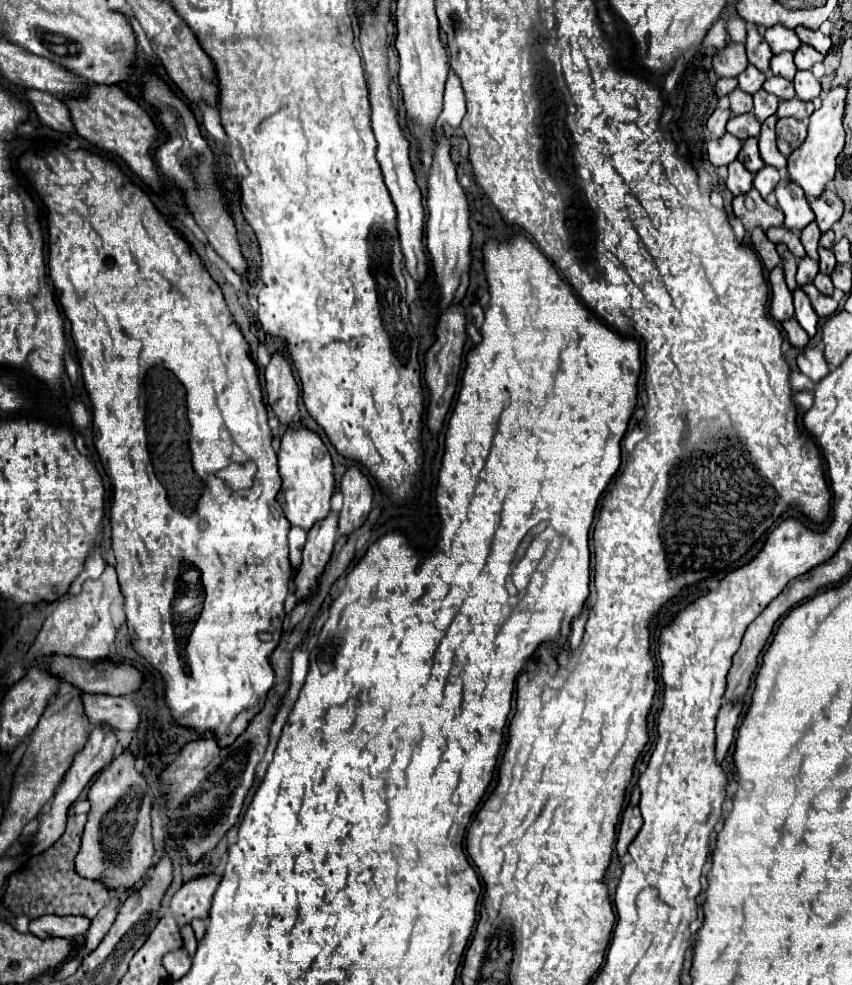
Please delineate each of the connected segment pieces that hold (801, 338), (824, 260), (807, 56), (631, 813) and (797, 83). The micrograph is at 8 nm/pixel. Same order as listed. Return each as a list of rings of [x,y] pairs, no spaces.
[[[792,319],[792,321],[784,321],[782,327],[786,329],[786,335],[788,335],[788,341],[790,341],[792,347],[796,347],[796,349],[804,349],[804,347],[808,345],[810,337],[808,337],[806,331],[798,325],[796,319]]]
[[[818,249],[820,251],[820,271],[824,273],[824,275],[832,275],[832,271],[834,271],[834,265],[836,265],[836,259],[834,259],[834,253],[830,251],[830,249]]]
[[[800,45],[800,49],[794,53],[796,57],[796,67],[798,69],[812,69],[814,63],[818,61],[824,61],[824,55],[818,53],[814,47],[810,45]]]
[[[638,789],[632,791],[630,801],[622,813],[622,823],[620,823],[620,831],[618,831],[618,841],[616,841],[616,853],[618,857],[622,857],[628,849],[628,845],[632,843],[632,839],[636,837],[636,833],[640,831],[642,825],[642,817],[638,811]]]
[[[798,71],[794,77],[794,87],[796,87],[796,97],[800,101],[812,101],[822,91],[820,81],[812,75],[812,71]]]

